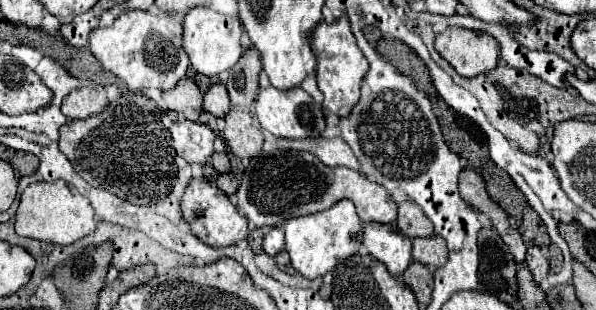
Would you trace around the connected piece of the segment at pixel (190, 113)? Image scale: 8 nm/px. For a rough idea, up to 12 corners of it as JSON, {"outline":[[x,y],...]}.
{"outline":[[195,81],[163,93],[171,111],[199,121],[203,95]]}

